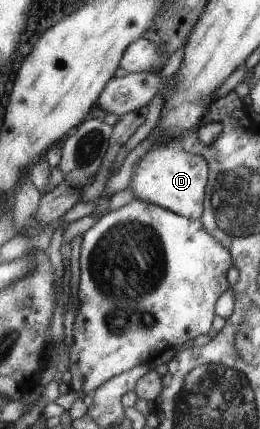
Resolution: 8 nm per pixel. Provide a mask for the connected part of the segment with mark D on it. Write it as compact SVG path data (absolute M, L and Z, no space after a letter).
M167 142L165 145L151 147L133 165L128 186L137 196L137 200L153 203L193 221L201 220L208 178L209 165L205 158L201 155L192 155Z

